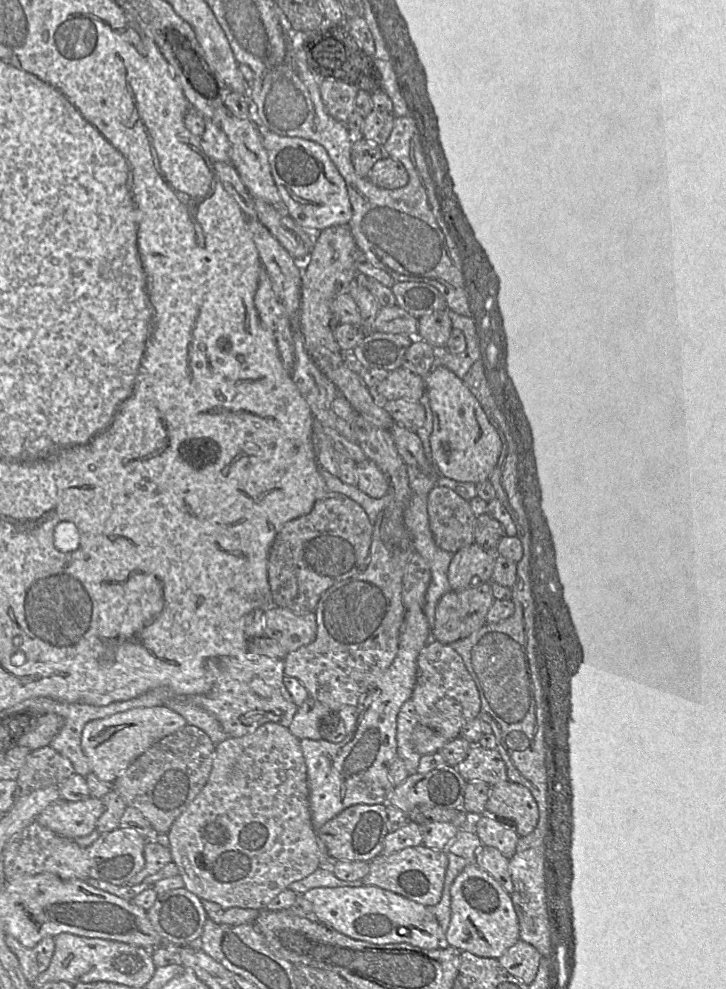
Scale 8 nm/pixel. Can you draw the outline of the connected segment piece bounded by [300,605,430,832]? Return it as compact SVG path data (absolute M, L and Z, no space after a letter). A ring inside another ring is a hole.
M412 605L406 609L394 661L360 699L354 731L340 743L325 739L300 740L307 771L311 821L316 832L350 806L388 804L387 800L395 787L389 777L389 769L397 757L397 715L412 696L417 679L418 657L429 640L430 626L424 610L420 605Z

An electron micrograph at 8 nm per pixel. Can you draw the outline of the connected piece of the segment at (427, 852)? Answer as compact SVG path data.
M423 845L405 848L391 855L379 855L369 862L369 872L361 879L364 886L393 892L426 907L439 903L448 867L447 851L435 851Z

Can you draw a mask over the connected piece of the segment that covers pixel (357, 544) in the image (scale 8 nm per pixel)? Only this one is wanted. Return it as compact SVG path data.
M325 492L308 514L285 523L275 537L269 551L267 568L273 604L300 614L313 612L330 586L366 568L372 533L373 523L357 502L338 492Z

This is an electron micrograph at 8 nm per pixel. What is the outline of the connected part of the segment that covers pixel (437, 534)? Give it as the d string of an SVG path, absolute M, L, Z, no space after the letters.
M435 485L427 495L427 513L433 539L441 549L455 553L474 542L476 516L469 501L452 489Z

